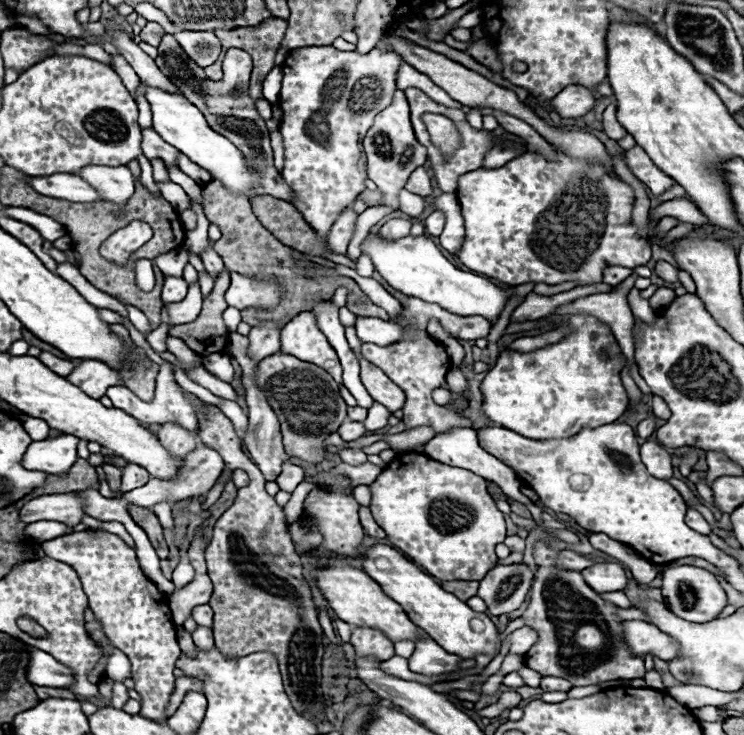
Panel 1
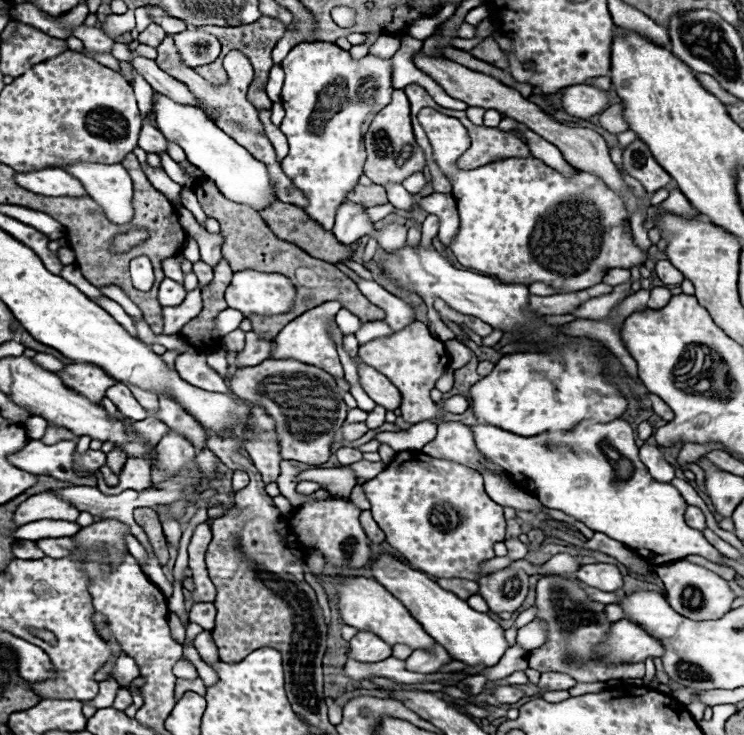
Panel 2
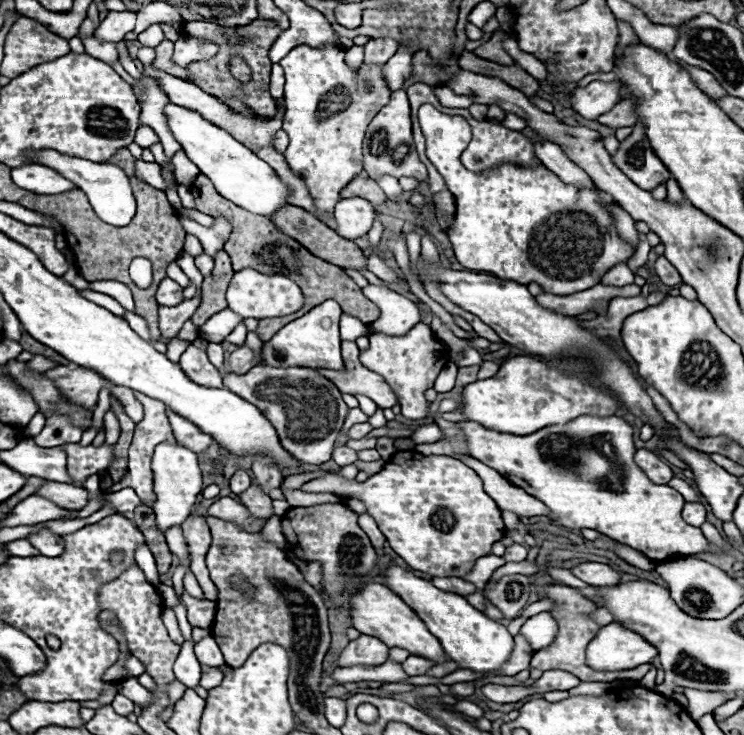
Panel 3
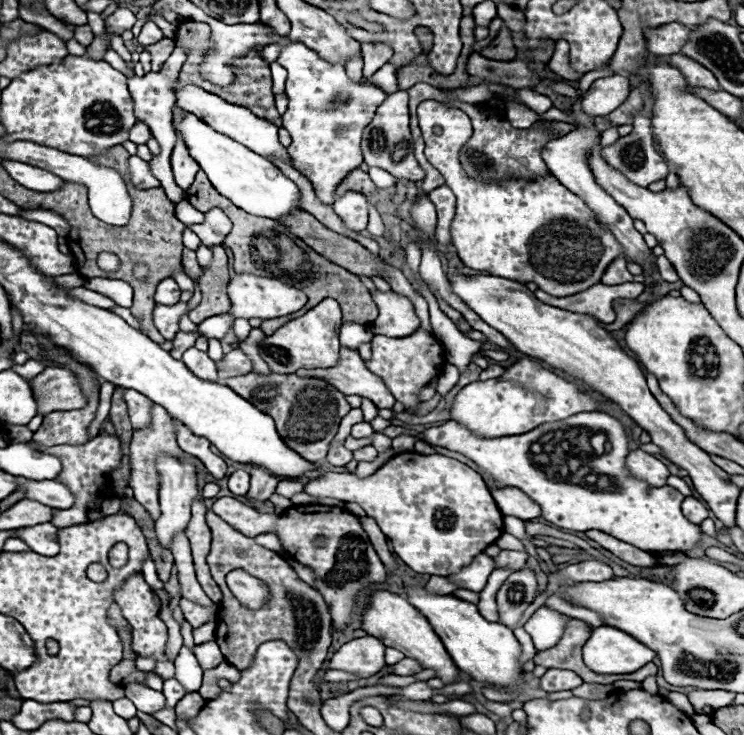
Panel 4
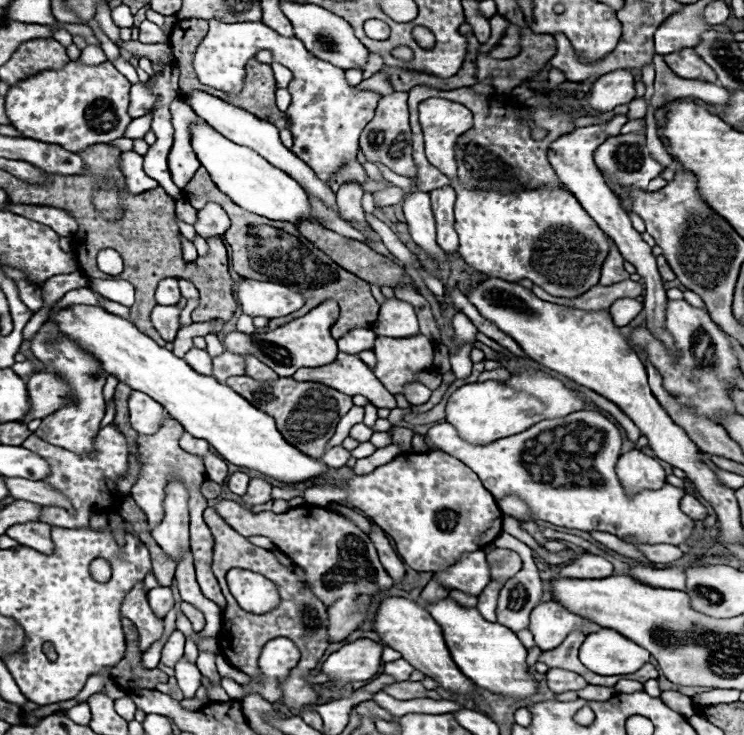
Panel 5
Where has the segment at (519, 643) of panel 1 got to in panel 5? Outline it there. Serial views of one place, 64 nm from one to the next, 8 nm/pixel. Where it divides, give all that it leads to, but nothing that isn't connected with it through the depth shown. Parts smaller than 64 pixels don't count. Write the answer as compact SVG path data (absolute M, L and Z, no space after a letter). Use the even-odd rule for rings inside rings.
M544 602L536 606L530 614L530 624L528 624L528 630L534 634L536 646L540 650L556 648L562 642L562 638L576 628L584 630L584 634L592 634L600 626L590 624L588 620L582 620L576 614L568 614L568 610L564 610L556 602Z

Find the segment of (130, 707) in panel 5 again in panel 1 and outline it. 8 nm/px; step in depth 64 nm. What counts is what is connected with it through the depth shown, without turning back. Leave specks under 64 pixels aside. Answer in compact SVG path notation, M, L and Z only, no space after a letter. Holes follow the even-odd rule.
M114 682L112 686L112 706L114 708L122 708L122 704L128 700L128 692L126 686L122 682Z

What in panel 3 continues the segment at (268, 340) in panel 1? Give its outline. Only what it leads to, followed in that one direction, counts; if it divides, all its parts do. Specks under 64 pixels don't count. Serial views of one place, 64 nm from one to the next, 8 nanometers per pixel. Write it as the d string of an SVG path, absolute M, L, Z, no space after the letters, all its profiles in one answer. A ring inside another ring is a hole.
M238 348L236 352L232 352L230 360L228 360L228 372L236 372L236 374L244 374L248 372L252 366L256 366L258 362L262 360L262 352L256 352L250 350L250 348Z

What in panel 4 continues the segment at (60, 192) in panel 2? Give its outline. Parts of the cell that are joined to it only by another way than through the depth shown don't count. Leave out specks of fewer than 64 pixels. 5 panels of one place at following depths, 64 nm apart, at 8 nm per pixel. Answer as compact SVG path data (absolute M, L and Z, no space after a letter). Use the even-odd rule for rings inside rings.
M4 160L2 162L4 168L8 170L8 174L24 188L28 190L36 190L36 192L54 192L60 190L64 186L64 180L48 170L42 170L38 166L30 166L30 164L22 164L22 162L10 162Z

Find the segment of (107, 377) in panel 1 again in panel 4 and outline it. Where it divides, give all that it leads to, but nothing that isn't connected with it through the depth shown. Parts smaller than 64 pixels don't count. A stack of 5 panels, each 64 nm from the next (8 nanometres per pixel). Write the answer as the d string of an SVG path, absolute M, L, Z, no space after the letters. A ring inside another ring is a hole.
M60 366L46 368L36 378L32 378L30 386L38 402L38 414L42 416L56 410L84 408L88 404L88 398L82 392L76 374Z

